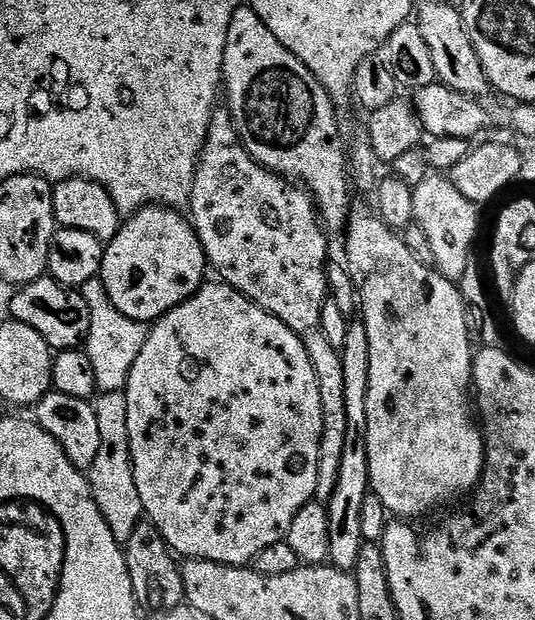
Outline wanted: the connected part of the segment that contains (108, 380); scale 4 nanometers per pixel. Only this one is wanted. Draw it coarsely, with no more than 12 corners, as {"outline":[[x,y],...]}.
{"outline":[[100,277],[83,349],[100,393],[124,391],[150,327],[123,316]]}

